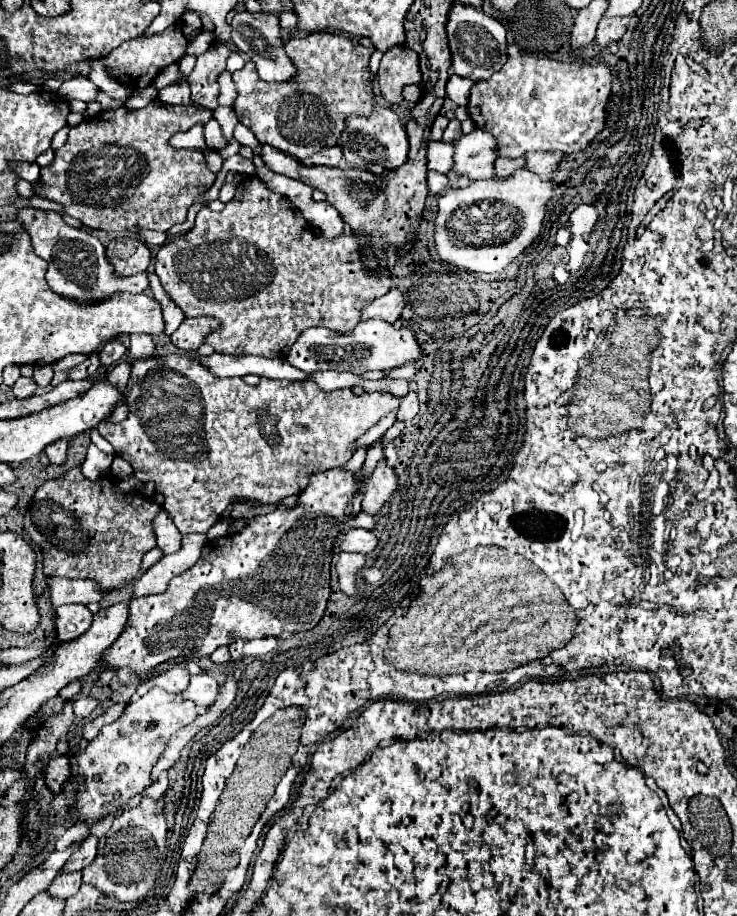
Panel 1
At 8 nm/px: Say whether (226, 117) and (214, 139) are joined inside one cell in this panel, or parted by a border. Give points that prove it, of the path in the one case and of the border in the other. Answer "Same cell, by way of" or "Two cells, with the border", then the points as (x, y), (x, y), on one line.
Two cells, with the border (213, 118), (215, 118), (215, 120), (217, 120), (217, 122), (220, 124), (223, 136), (225, 137), (228, 143)

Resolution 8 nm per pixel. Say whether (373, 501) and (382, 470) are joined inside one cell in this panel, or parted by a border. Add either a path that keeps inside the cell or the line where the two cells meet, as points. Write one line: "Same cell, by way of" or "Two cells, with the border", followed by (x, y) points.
Same cell, by way of (380, 486)

